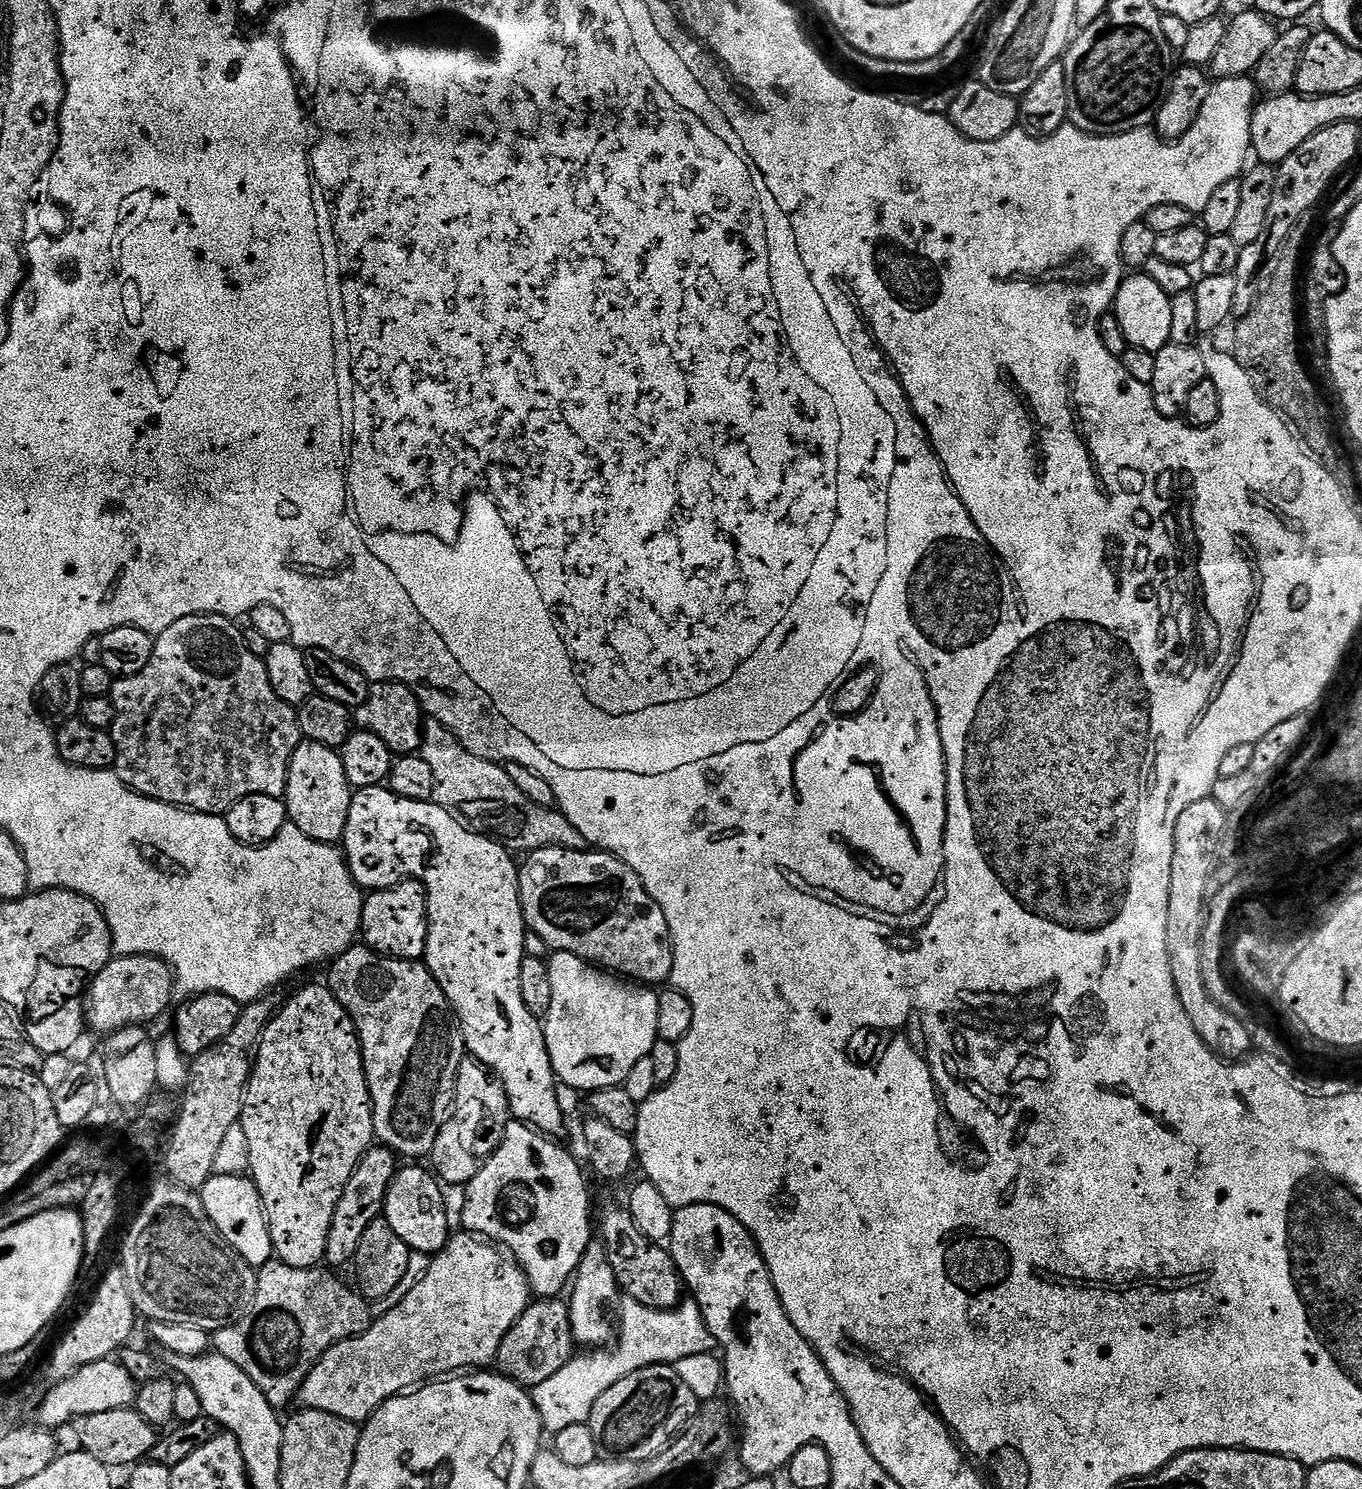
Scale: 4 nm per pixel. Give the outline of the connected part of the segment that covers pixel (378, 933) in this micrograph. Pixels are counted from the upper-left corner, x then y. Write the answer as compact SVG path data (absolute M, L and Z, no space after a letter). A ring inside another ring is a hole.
M401 880L389 888L367 893L360 923L362 940L367 947L396 960L423 961L428 950L428 891L418 880Z

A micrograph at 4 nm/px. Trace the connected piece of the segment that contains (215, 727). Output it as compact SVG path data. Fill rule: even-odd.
M191 616L182 618L182 622L174 622L170 630L162 630L155 637L154 654L150 654L150 662L138 674L121 676L112 685L112 701L116 717L110 729L116 747L116 763L114 771L127 788L134 789L151 800L161 800L167 804L177 804L179 808L187 808L194 812L205 812L211 816L226 814L232 804L250 794L270 794L283 797L288 788L288 771L294 750L301 744L300 727L296 717L297 709L293 705L282 702L278 694L274 694L274 686L270 686L270 674L266 674L263 659L246 646L243 631L235 628L233 621L226 616Z

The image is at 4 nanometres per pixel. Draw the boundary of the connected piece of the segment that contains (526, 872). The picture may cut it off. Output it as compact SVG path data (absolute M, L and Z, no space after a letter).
M539 848L537 852L527 853L525 860L528 861L519 865L524 923L549 944L549 949L569 952L645 986L664 986L671 981L674 954L666 914L631 866L610 852L582 848Z

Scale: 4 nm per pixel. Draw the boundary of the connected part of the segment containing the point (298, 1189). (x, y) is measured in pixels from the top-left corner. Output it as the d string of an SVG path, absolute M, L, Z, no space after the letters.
M323 983L320 984L308 984L305 988L298 989L285 1004L279 1005L278 1011L268 1021L264 1033L260 1036L260 1043L254 1052L252 1076L244 1091L244 1105L239 1122L242 1130L246 1130L246 1142L250 1146L248 1172L264 1203L264 1213L268 1219L268 1229L270 1230L275 1259L282 1261L286 1266L294 1266L295 1268L315 1268L325 1263L326 1238L330 1234L332 1219L344 1193L346 1182L350 1182L350 1174L354 1174L354 1170L360 1165L361 1158L374 1144L372 1099L366 1082L364 1059L360 1049L360 1040L356 1037L356 1027L350 1014L342 1006L342 1002L338 1002L338 998L334 998L332 989Z

